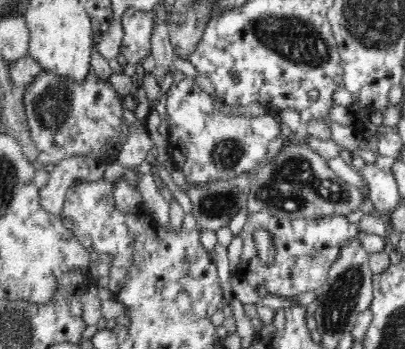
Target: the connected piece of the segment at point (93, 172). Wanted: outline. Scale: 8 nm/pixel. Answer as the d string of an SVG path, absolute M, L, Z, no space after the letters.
M83 156L61 160L50 172L48 182L39 191L40 207L51 215L61 215L67 191L75 180L99 180L105 165Z

